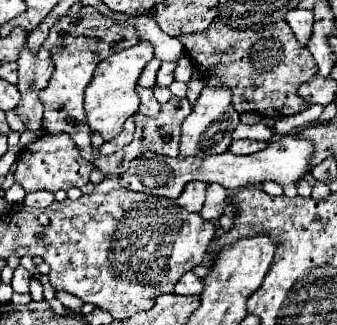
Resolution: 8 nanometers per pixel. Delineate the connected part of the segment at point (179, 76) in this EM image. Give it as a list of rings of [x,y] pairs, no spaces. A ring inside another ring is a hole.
[[[181,57],[174,71],[174,79],[180,82],[188,83],[192,78],[192,63],[189,59]]]

